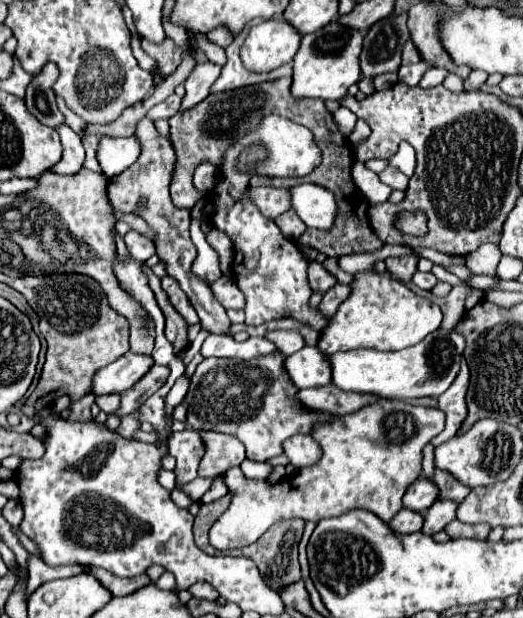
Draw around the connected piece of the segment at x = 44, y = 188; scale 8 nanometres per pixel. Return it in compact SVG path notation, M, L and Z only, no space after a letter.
M81 168L77 174L73 176L63 176L63 174L55 174L51 170L47 170L47 174L43 174L39 178L39 188L35 192L29 192L29 200L39 200L49 204L55 214L59 216L59 222L69 230L69 234L85 244L85 248L89 250L89 256L81 260L81 274L91 276L93 280L97 280L103 288L103 292L107 294L107 300L113 308L123 308L127 304L125 292L121 290L115 272L113 272L113 262L115 262L115 252L113 250L113 236L111 232L115 232L115 218L111 216L111 206L107 204L105 196L103 196L103 174L91 172L87 168Z

